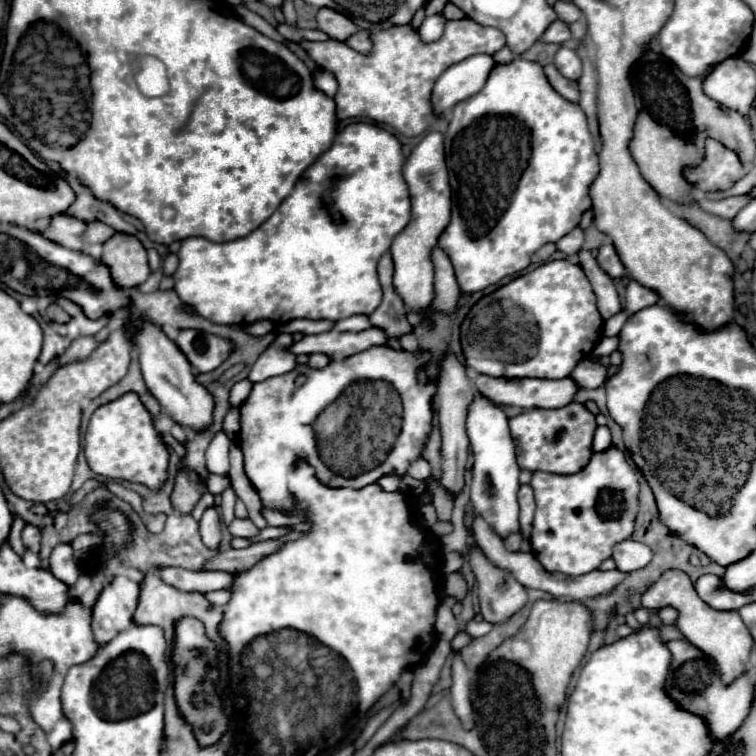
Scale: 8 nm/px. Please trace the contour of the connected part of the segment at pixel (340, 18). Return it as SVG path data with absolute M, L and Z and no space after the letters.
M320 8L316 20L318 20L318 28L322 32L326 32L330 38L342 40L342 42L358 30L358 26L350 18L346 18L344 14L338 14L336 10L330 10L330 8Z

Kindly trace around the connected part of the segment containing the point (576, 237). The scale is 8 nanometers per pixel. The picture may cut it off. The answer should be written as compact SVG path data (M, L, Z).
M574 228L570 234L566 234L564 238L560 238L560 240L556 242L556 246L558 246L558 250L560 250L560 252L564 252L564 254L572 256L572 254L580 252L582 242L584 242L584 232L582 232L580 228Z

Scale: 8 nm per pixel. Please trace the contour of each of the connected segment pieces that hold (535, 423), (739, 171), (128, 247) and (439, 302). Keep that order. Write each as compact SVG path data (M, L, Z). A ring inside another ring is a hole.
M570 402L562 408L544 410L532 408L510 418L510 432L516 442L518 464L524 470L554 472L554 474L576 474L592 458L592 438L598 424L594 414L580 402Z
M706 138L706 156L698 166L686 166L684 178L702 192L728 190L746 174L738 154L714 138Z
M116 232L112 238L108 238L104 242L102 262L110 266L114 282L122 288L140 286L150 276L146 248L132 234Z
M440 248L432 250L432 264L434 264L434 300L430 302L428 312L444 312L452 314L456 310L456 302L460 298L458 282L454 278L454 268L446 252Z

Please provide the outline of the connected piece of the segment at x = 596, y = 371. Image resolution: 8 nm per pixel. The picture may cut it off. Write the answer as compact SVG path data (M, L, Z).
M584 358L570 372L570 378L580 388L598 388L598 386L602 386L606 382L606 368L600 362L594 362L590 358Z

